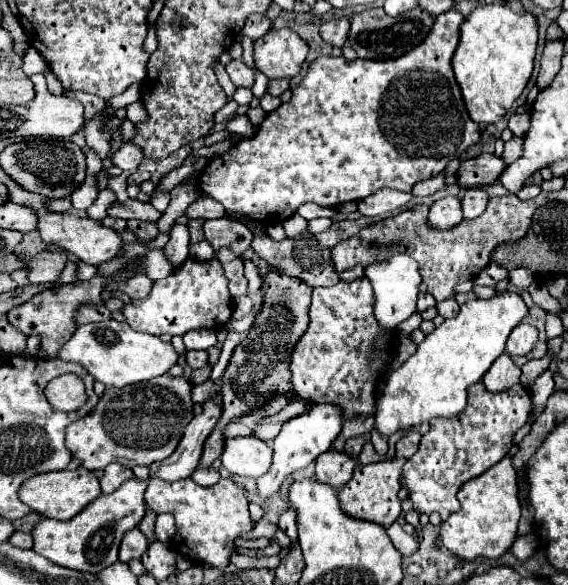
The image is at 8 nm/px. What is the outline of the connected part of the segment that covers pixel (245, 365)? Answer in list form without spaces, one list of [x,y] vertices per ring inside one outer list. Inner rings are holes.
[[[268,269],[262,275],[262,293],[264,301],[252,323],[252,329],[234,349],[234,355],[220,379],[220,407],[224,407],[224,415],[220,415],[220,423],[204,443],[200,467],[210,467],[214,459],[220,457],[220,451],[224,451],[226,425],[264,407],[276,395],[292,399],[292,371],[288,371],[288,355],[292,355],[292,347],[296,347],[300,335],[304,335],[308,329],[312,287],[300,283],[300,279],[292,279],[288,275],[280,275],[280,271]]]

